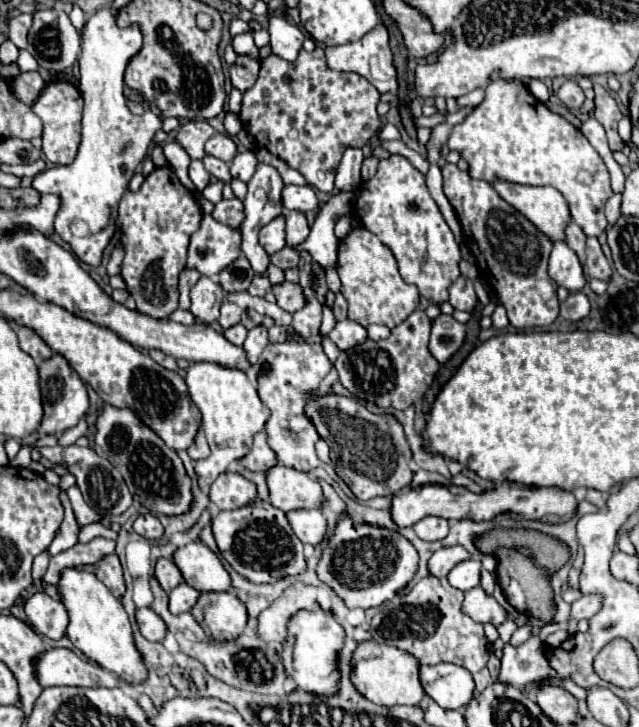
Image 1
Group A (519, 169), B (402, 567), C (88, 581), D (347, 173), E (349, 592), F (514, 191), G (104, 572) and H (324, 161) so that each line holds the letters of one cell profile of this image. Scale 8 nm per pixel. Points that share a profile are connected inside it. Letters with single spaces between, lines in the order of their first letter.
A
B E
C
D
F
G
H

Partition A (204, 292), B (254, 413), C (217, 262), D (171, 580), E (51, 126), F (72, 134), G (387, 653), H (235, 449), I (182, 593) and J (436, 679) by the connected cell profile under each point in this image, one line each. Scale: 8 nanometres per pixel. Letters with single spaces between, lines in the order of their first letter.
A
B H
C
D
E F
G
I
J

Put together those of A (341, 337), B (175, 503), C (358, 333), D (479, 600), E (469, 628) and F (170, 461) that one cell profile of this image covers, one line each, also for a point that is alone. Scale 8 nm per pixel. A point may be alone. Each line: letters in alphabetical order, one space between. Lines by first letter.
A C
B F
D
E

